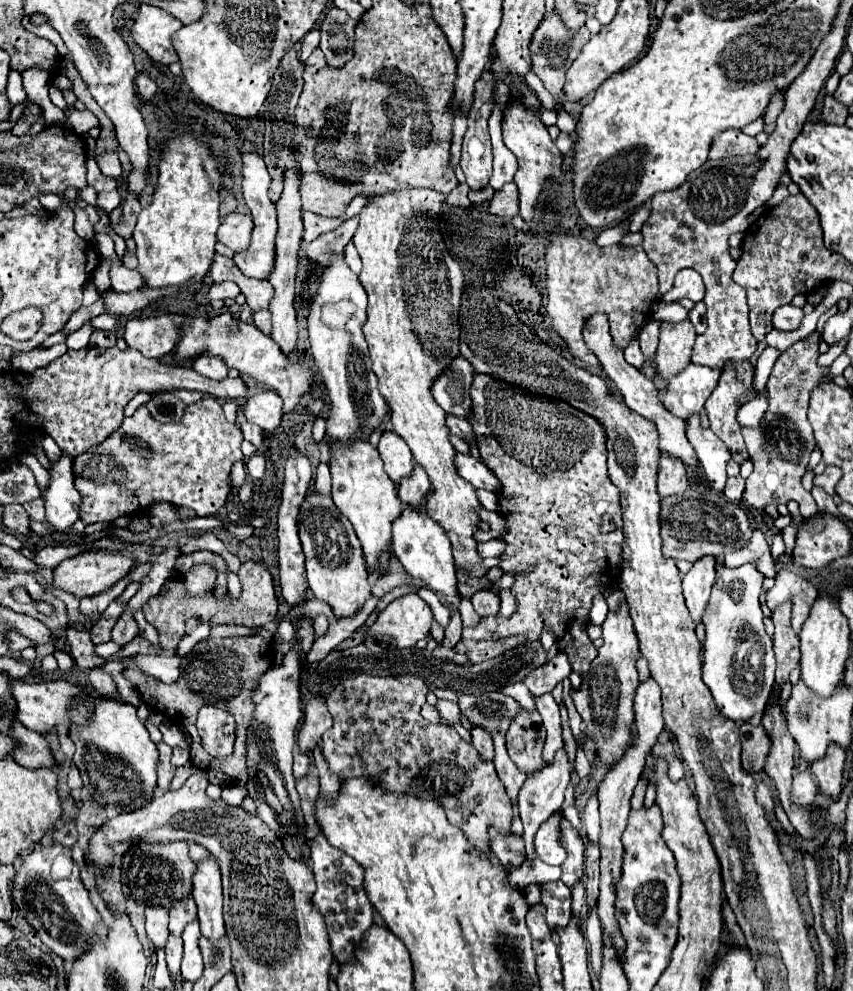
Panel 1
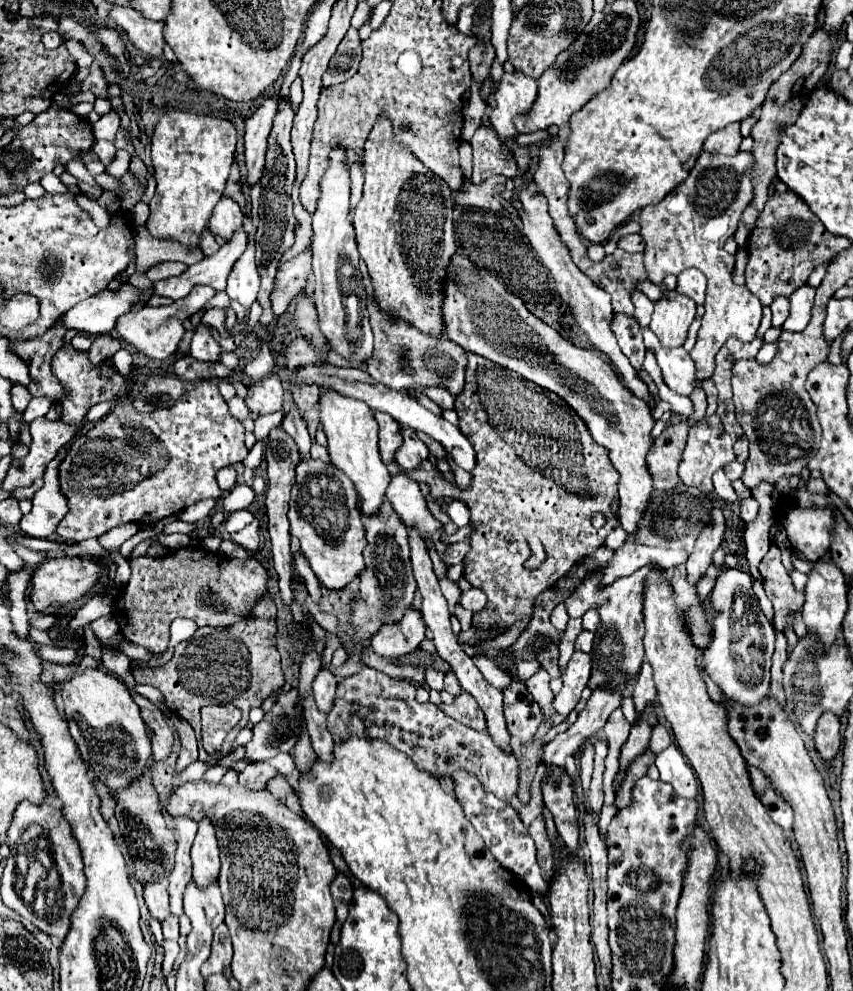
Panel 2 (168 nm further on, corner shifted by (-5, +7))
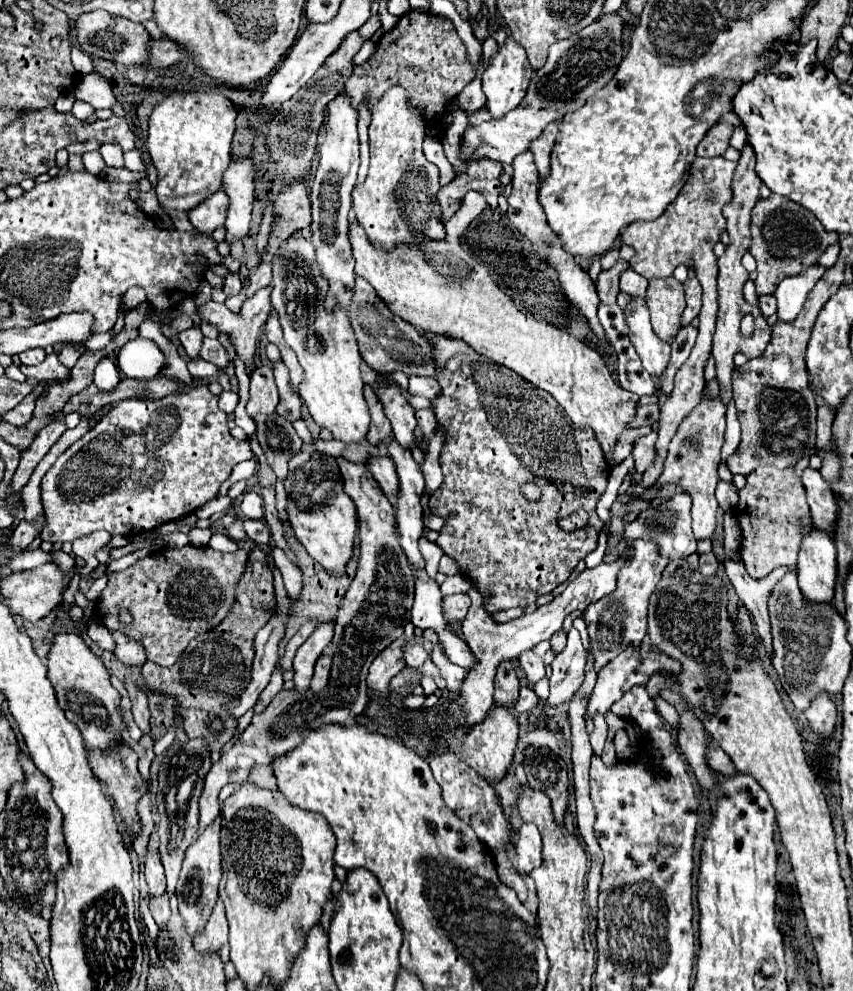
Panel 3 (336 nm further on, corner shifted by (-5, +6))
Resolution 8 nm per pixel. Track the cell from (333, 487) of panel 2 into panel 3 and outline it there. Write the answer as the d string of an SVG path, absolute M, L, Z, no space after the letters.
M302 450L290 460L290 472L284 482L288 492L288 516L294 536L304 544L308 554L336 578L346 572L346 564L356 550L358 510L352 498L344 492L344 480L338 462L322 452Z

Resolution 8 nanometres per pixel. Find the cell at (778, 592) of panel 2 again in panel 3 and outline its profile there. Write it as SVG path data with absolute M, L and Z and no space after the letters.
M758 466L746 480L748 484L738 492L740 500L736 510L744 536L740 556L748 574L760 580L782 562L796 562L800 542L812 530L812 516L806 502L806 488L790 468L778 470L774 466Z

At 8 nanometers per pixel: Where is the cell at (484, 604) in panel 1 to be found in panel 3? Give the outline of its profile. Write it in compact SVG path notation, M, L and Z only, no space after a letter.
M468 594L444 596L444 614L446 614L446 618L450 618L450 624L462 620L466 616L468 608L470 608L470 596Z

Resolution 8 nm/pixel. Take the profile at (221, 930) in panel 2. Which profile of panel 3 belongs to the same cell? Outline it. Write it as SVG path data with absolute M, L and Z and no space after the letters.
M218 900L214 906L214 912L206 924L204 934L196 936L194 948L202 954L218 954L224 944L228 944L228 922L224 916L224 904L222 904L222 900Z

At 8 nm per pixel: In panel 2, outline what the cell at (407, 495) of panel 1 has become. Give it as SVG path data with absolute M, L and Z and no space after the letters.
M400 427L400 433L402 433L404 443L402 443L402 447L398 449L394 461L396 461L402 469L412 471L412 469L416 469L416 467L420 465L420 461L428 459L430 451L428 451L428 447L416 437L416 431L414 431L414 429L410 429L410 427Z

